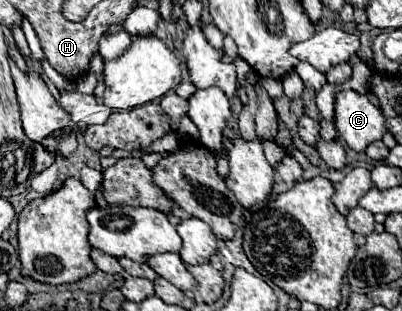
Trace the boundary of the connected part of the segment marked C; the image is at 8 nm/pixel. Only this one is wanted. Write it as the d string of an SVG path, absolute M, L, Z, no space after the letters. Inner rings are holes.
M340 90L334 112L336 130L356 152L364 152L370 142L380 140L386 132L386 120L380 108L356 90Z

